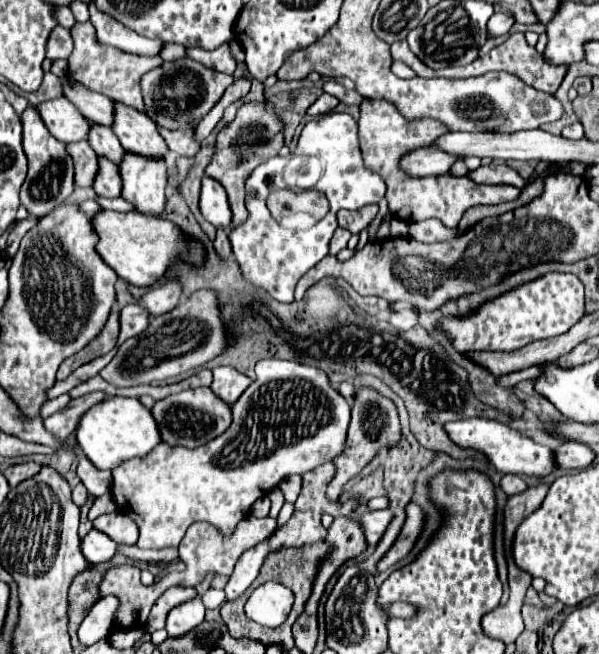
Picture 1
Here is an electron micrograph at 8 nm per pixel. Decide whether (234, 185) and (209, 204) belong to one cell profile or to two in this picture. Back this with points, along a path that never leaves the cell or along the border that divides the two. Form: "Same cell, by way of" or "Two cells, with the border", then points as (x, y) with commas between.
Two cells, with the border (205, 176), (213, 177), (216, 181), (219, 181), (219, 184), (222, 184), (222, 187), (226, 190), (229, 206), (232, 212), (230, 230)

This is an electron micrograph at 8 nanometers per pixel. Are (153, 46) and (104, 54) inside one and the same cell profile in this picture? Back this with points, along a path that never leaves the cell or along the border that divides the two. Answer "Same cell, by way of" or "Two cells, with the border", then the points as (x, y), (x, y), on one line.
Two cells, with the border (89, 20), (96, 28), (97, 38), (101, 44), (111, 45), (126, 53), (137, 53), (139, 56), (159, 56)

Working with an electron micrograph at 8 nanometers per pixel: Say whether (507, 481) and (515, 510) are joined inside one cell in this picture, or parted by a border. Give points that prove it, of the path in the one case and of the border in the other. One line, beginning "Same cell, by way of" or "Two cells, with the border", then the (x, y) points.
Two cells, with the border (509, 498), (512, 497), (512, 495), (523, 493), (530, 486), (530, 484)

